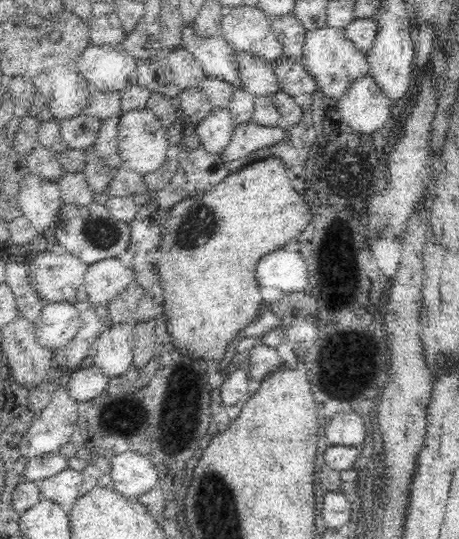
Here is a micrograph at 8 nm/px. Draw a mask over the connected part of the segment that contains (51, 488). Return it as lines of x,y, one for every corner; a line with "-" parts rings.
66,468
57,476
43,480
40,497
70,508
80,495
80,485
80,471

